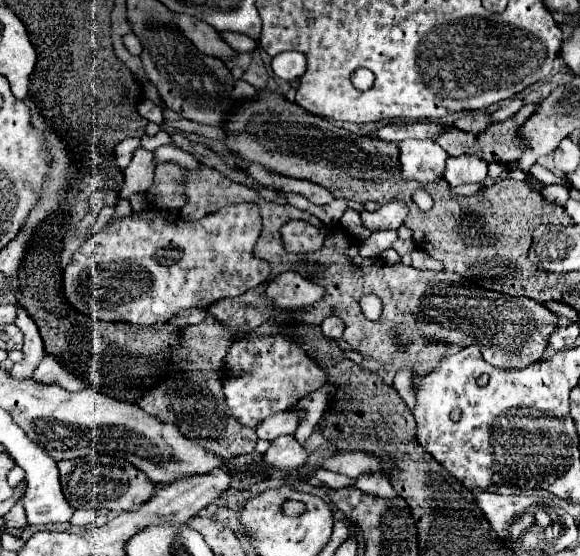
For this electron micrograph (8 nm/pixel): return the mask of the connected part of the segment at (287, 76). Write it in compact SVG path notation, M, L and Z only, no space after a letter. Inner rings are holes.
M287 51L273 57L271 68L275 72L275 76L279 76L281 80L291 82L293 78L299 78L301 72L305 72L307 60L304 54L297 51Z

